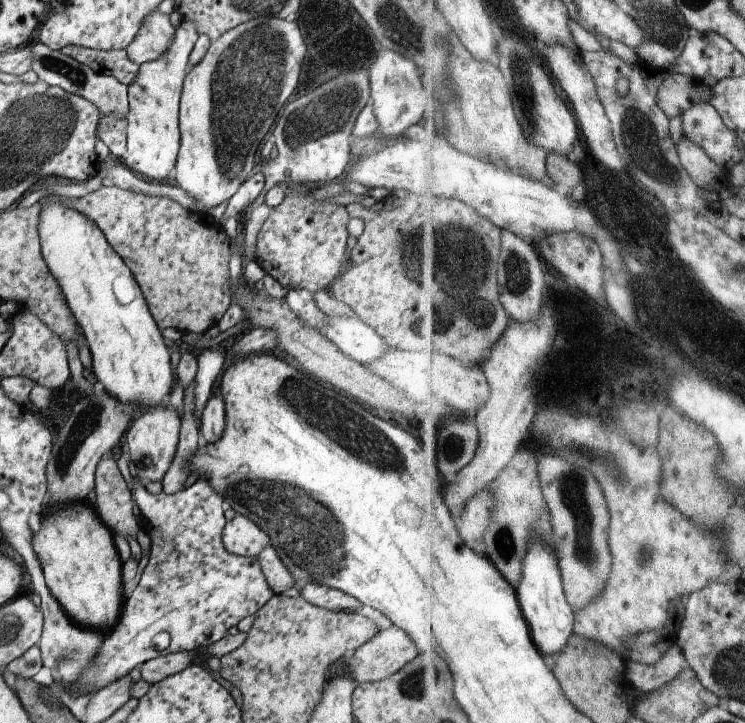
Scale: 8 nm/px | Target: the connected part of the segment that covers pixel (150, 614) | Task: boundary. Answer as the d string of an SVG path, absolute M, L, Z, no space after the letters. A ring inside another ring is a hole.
M207 474L204 477L198 478L198 480L192 484L188 489L178 491L177 493L172 493L171 495L167 495L162 492L157 495L151 495L146 489L145 484L140 483L137 480L134 480L134 488L131 490L131 493L134 493L134 504L136 504L136 510L139 512L141 516L142 522L147 527L148 535L151 538L151 555L148 565L142 570L142 575L140 576L140 581L137 586L133 590L133 593L130 597L124 599L123 611L119 616L119 620L112 628L112 631L106 634L106 638L102 643L102 646L99 648L98 654L93 658L93 661L89 665L87 669L83 671L81 674L81 678L77 680L76 683L72 685L61 685L60 683L54 682L54 684L49 687L43 686L43 690L41 691L41 697L49 704L49 705L60 705L64 706L63 701L66 699L61 699L60 696L62 694L69 694L72 698L76 698L80 695L84 694L92 694L92 692L99 691L101 688L108 686L111 682L122 678L123 676L129 675L132 672L133 668L136 666L140 666L140 664L144 664L144 662L149 661L150 659L155 659L156 657L161 657L170 653L175 653L178 651L201 651L205 648L208 648L211 644L218 642L221 638L227 635L228 630L230 628L234 628L237 626L240 620L244 620L246 616L252 616L258 612L259 608L262 608L268 600L270 600L274 596L273 590L270 588L270 585L267 583L266 577L264 576L263 570L261 569L260 561L257 557L243 557L232 554L226 550L226 547L223 545L222 540L222 531L225 527L226 521L224 518L224 510L222 509L223 498L218 496L216 492L210 488L209 482L207 481ZM160 634L168 634L170 636L170 642L168 642L168 646L166 648L158 648L158 644L154 644L154 640L156 640L156 636L160 636Z

